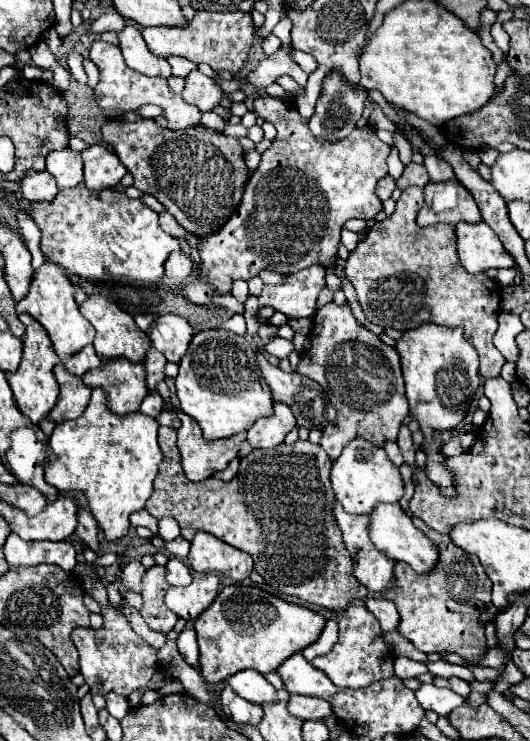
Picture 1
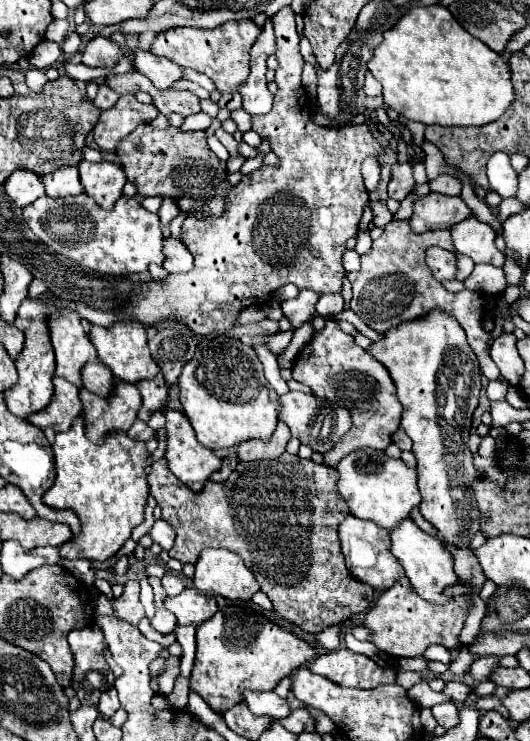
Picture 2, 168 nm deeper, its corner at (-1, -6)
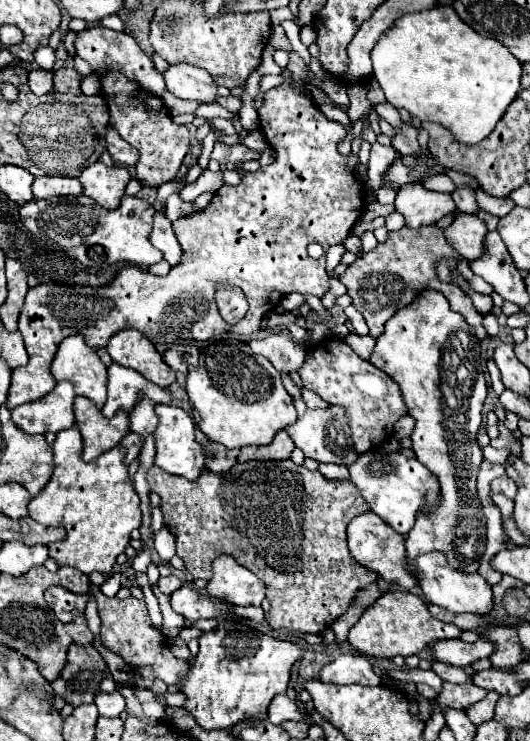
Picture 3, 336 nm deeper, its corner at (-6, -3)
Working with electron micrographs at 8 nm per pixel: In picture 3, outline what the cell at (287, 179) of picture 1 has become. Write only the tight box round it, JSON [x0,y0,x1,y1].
[5,69,365,409]

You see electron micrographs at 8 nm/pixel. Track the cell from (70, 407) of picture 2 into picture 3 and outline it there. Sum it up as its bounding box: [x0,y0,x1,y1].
[11,381,75,433]

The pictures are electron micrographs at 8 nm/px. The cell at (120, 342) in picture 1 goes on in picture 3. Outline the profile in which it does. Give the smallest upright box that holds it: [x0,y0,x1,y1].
[107,329,175,387]

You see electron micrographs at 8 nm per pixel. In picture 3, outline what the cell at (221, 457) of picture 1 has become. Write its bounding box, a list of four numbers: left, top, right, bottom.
[155,405,205,481]

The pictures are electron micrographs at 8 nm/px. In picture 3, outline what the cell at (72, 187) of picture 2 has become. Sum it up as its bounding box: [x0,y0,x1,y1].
[33,177,83,199]

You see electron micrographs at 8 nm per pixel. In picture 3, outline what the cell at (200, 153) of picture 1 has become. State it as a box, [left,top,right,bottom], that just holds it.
[101,73,191,187]

